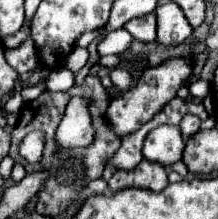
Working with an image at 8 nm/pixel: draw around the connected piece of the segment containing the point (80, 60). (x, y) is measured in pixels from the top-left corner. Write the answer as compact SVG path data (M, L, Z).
M74 48L74 52L66 58L66 62L64 62L64 68L68 68L68 70L72 70L72 72L78 72L80 68L84 68L86 66L86 48Z

